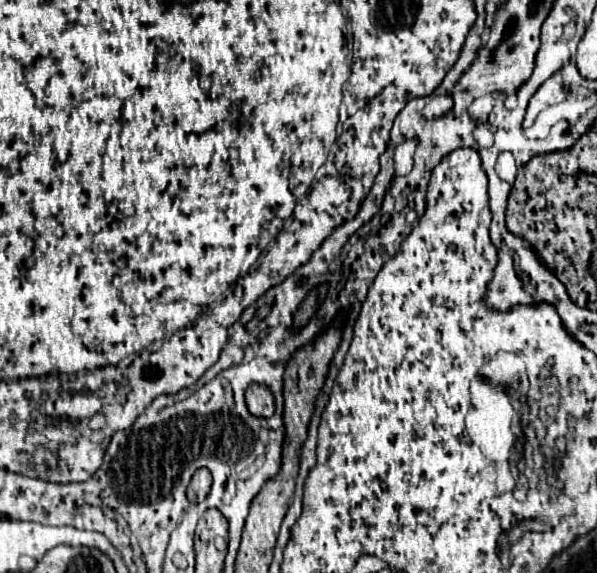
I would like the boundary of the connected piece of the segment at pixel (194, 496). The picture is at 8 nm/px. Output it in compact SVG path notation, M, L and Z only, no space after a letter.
M199 468L187 486L189 502L203 502L209 488L211 488L211 472L207 468Z

